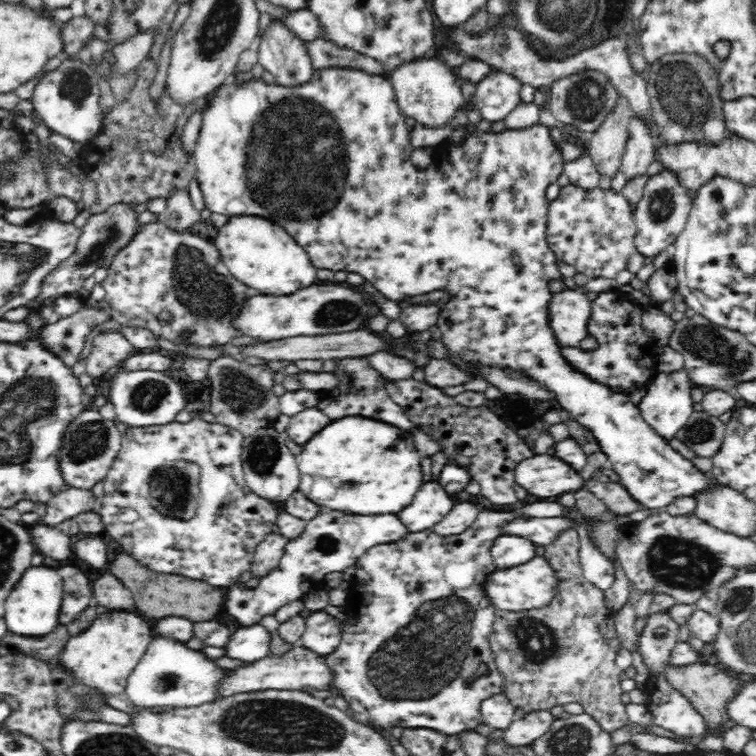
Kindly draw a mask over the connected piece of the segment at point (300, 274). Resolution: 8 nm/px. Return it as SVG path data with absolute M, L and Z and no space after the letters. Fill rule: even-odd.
M230 216L226 226L218 230L216 244L230 272L244 284L266 294L292 294L316 283L316 267L306 250L272 220L264 216Z

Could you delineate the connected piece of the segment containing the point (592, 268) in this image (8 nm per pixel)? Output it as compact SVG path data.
M569 183L560 187L556 199L549 202L547 210L545 241L548 250L555 254L555 258L574 266L576 272L594 278L615 279L622 270L627 269L630 257L637 252L634 237L637 226L634 220L633 205L630 199L620 189L613 189L610 185L592 188Z

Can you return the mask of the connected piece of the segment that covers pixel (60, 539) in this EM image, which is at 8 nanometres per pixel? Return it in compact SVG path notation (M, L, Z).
M40 524L30 530L30 538L34 546L38 548L38 553L44 557L54 558L54 560L64 560L72 552L70 538L60 532L56 526L50 524Z

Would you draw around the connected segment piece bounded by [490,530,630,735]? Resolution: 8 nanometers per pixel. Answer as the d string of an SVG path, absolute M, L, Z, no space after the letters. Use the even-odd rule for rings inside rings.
M570 530L570 532L564 532L554 544L546 547L545 558L551 562L554 569L556 569L558 579L561 580L561 595L558 596L558 600L550 604L549 607L532 609L529 611L521 611L518 615L512 612L501 613L496 622L494 622L494 632L490 636L490 643L492 643L492 648L497 654L497 660L499 662L499 668L504 672L506 679L506 686L504 694L509 698L510 703L516 708L520 707L524 712L528 711L550 711L552 707L557 705L566 705L572 702L577 702L585 708L585 712L588 713L597 723L600 728L606 734L612 734L630 724L629 716L627 713L626 705L622 704L622 698L624 698L624 692L621 688L620 681L620 669L616 666L616 658L622 650L622 642L618 639L618 634L616 633L616 628L614 627L613 615L615 614L608 606L606 606L606 598L604 598L604 593L597 586L594 586L590 581L585 580L583 575L583 570L581 568L581 561L579 558L579 542L577 539L577 534L575 530Z

